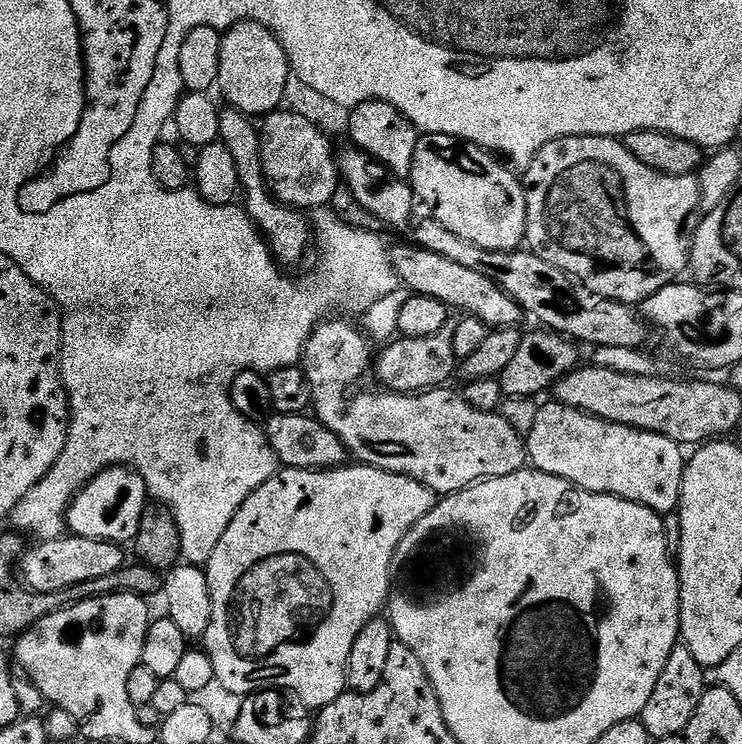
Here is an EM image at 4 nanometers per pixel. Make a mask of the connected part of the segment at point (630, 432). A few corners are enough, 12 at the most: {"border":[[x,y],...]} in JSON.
{"border":[[540,407],[535,471],[679,509],[686,463],[662,434]]}

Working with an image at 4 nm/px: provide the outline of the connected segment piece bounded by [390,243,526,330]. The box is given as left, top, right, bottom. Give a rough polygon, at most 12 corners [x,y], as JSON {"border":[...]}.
{"border":[[411,243],[391,249],[409,293],[489,329],[526,314],[490,278]]}

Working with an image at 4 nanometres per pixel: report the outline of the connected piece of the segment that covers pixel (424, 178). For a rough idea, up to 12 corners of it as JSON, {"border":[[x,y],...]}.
{"border":[[416,142],[410,183],[446,230],[514,252],[526,192],[493,153]]}

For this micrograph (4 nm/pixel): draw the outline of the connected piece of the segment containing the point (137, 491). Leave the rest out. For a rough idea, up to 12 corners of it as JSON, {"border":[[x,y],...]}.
{"border":[[130,468],[100,472],[68,505],[68,532],[123,545],[150,503]]}

